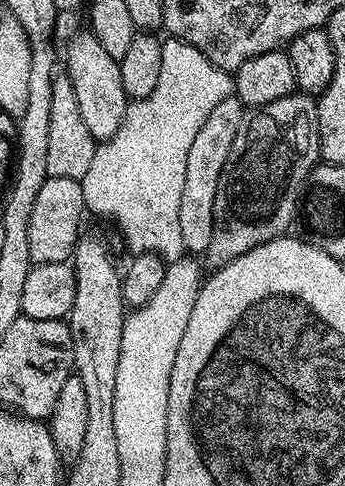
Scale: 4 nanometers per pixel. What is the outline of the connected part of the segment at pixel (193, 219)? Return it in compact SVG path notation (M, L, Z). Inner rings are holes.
M236 96L222 99L222 103L210 111L206 123L202 123L190 147L190 155L186 155L186 187L182 191L182 207L178 207L178 224L182 230L182 243L189 254L204 255L210 247L210 235L214 235L214 195L218 191L218 179L222 167L226 167L230 146L234 143L234 135L238 135L245 112L245 106Z

